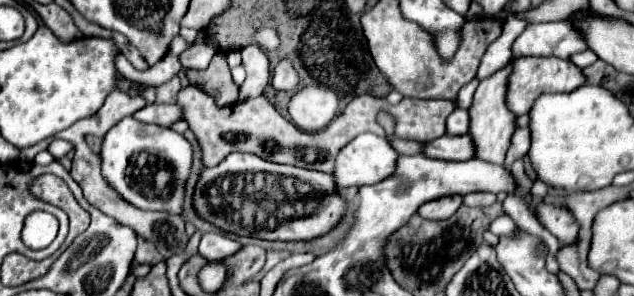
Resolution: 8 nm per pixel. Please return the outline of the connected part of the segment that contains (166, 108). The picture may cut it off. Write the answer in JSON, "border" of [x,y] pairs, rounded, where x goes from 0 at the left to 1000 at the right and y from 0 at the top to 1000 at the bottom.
{"border":[[[235,348],[226,368],[213,375],[210,395],[226,416],[244,416],[244,422],[270,422],[273,409],[285,402],[285,368],[279,355],[251,355],[251,348]]]}

